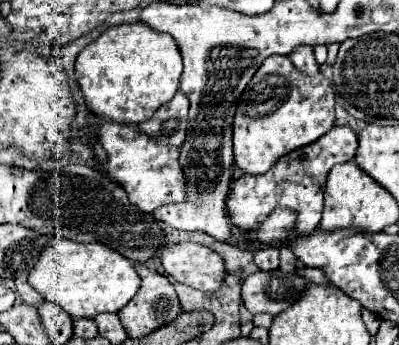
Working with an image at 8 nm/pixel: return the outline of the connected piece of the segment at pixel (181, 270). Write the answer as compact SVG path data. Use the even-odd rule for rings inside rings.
M194 242L168 244L162 248L160 258L168 276L196 290L218 290L226 276L222 258L210 248Z

